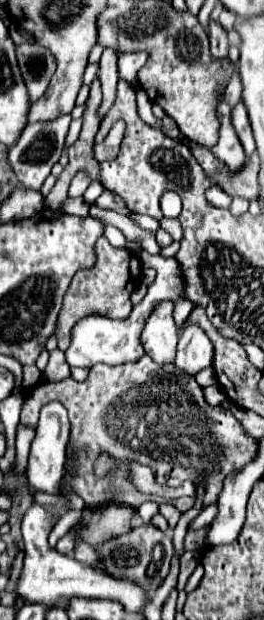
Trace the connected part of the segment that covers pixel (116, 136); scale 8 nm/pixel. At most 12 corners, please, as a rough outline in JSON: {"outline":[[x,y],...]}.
{"outline":[[116,120],[106,140],[94,146],[98,162],[118,156],[124,120]]}

